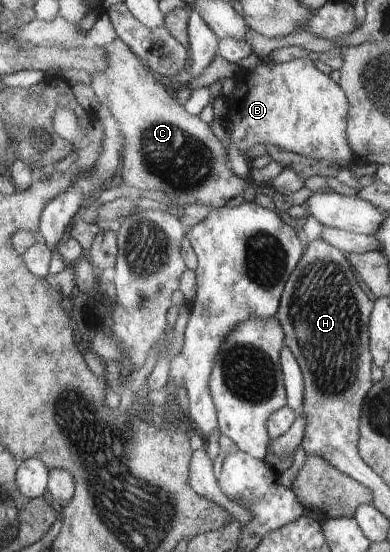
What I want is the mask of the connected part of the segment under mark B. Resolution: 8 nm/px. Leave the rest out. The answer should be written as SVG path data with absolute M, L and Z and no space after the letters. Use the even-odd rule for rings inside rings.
M267 59L261 60L253 70L244 70L235 77L232 92L224 96L227 108L225 129L229 133L240 154L252 166L252 160L247 156L249 148L255 144L275 145L279 148L317 160L327 159L337 162L355 162L354 152L345 136L348 128L347 108L351 103L345 98L345 90L341 90L329 76L319 72L310 59L294 59L286 63L275 63Z

